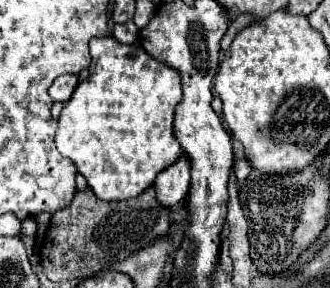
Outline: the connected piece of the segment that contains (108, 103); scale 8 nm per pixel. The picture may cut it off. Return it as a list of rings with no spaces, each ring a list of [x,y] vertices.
[[[113,35],[91,39],[89,51],[91,75],[77,85],[71,99],[63,105],[55,145],[65,159],[75,163],[93,193],[103,201],[131,199],[153,185],[157,173],[181,155],[181,145],[173,131],[173,111],[181,101],[181,75],[173,67],[153,59],[143,47],[123,45]]]

